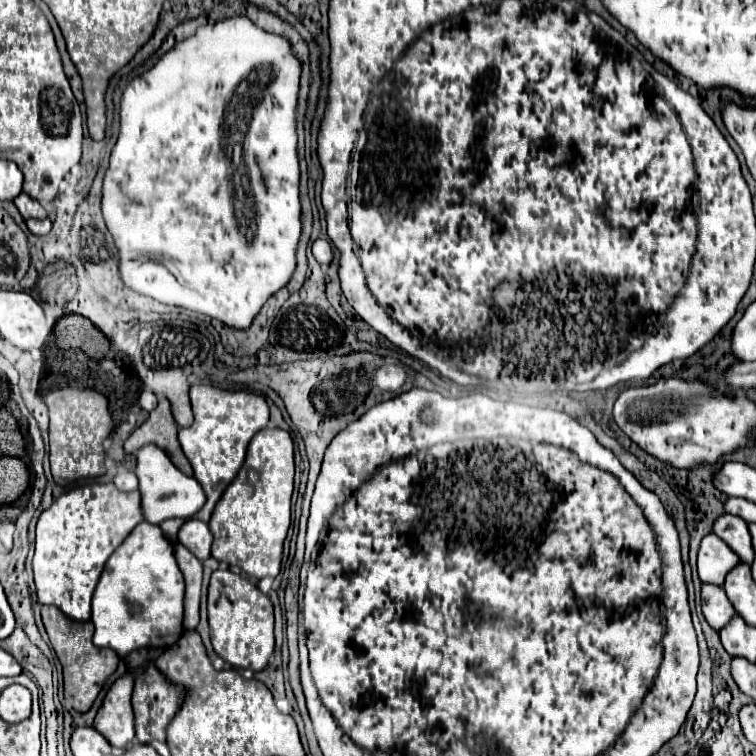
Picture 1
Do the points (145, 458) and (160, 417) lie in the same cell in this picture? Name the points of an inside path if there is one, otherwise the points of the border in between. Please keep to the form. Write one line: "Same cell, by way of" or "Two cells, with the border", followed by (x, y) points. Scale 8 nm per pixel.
Two cells, with the border (138, 451), (147, 444), (157, 445), (166, 452), (172, 463), (182, 473), (193, 476)

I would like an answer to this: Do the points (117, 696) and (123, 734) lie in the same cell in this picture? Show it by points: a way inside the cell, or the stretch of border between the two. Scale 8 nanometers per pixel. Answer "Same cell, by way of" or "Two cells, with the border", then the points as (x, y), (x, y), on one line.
Same cell, by way of (126, 714)

